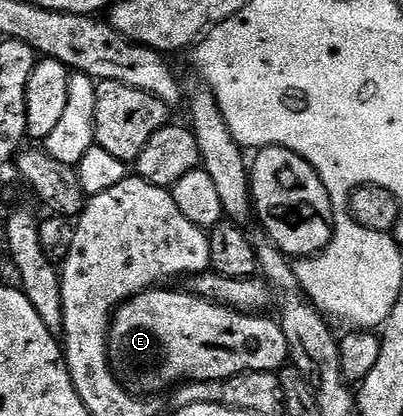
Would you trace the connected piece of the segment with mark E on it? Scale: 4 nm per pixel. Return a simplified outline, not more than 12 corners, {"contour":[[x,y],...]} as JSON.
{"contour":[[133,296],[107,337],[132,395],[288,362],[274,318]]}

